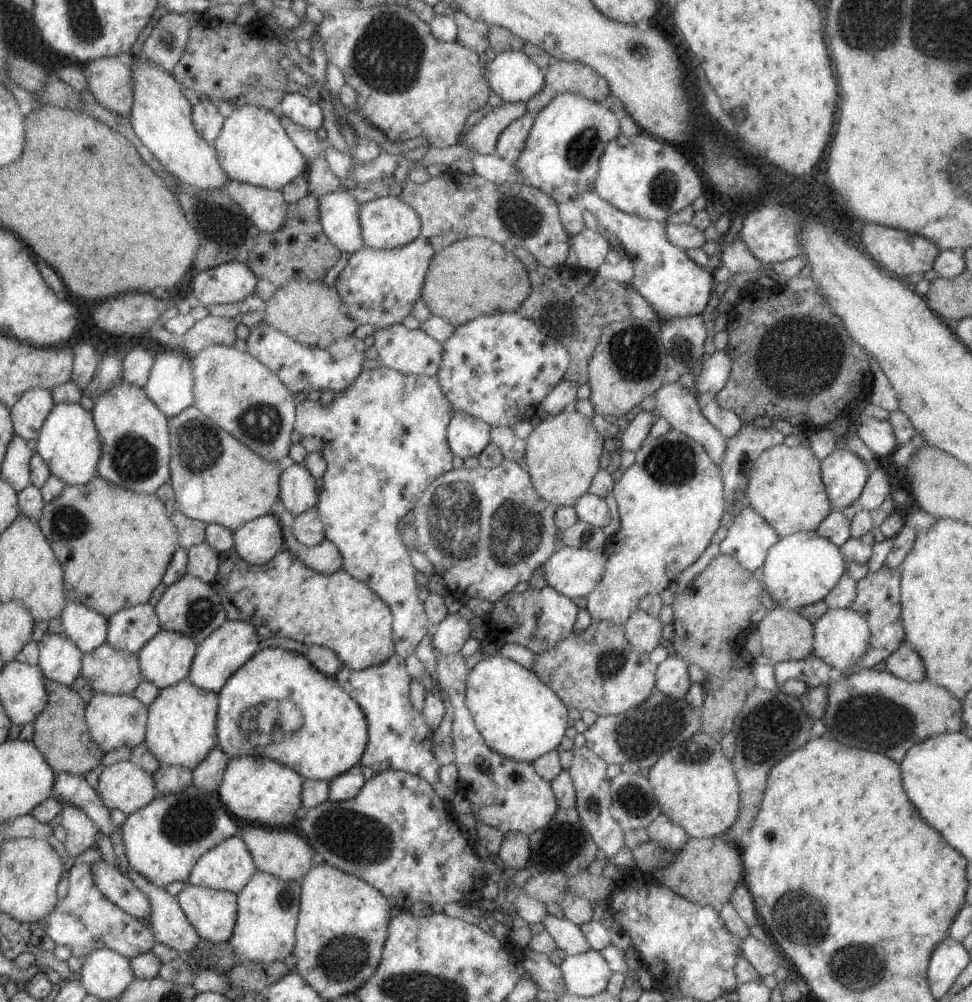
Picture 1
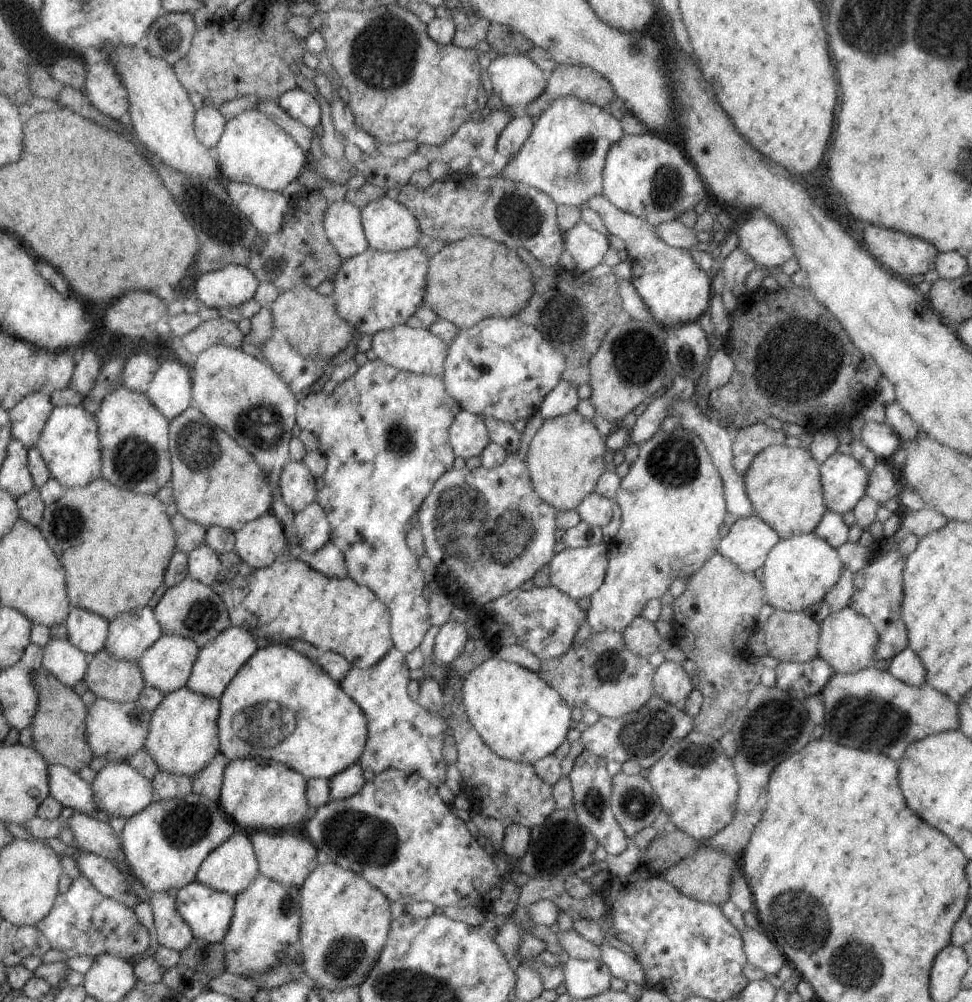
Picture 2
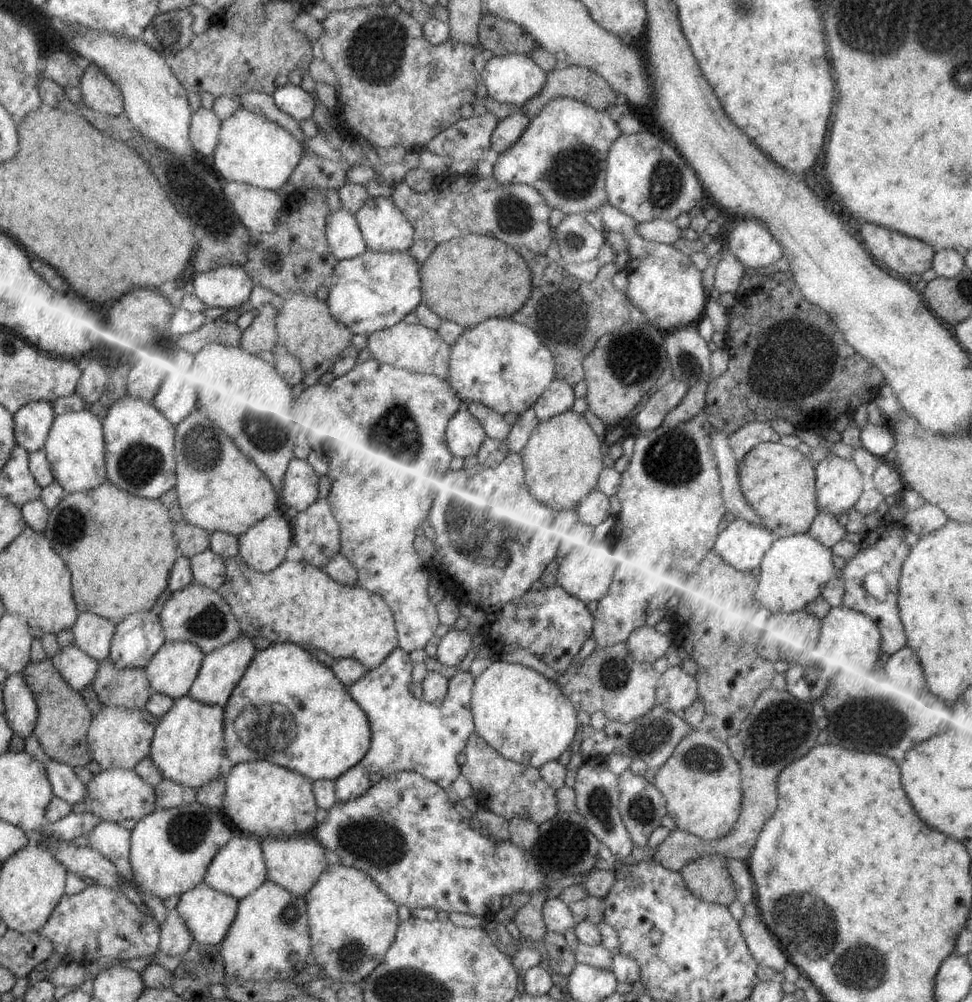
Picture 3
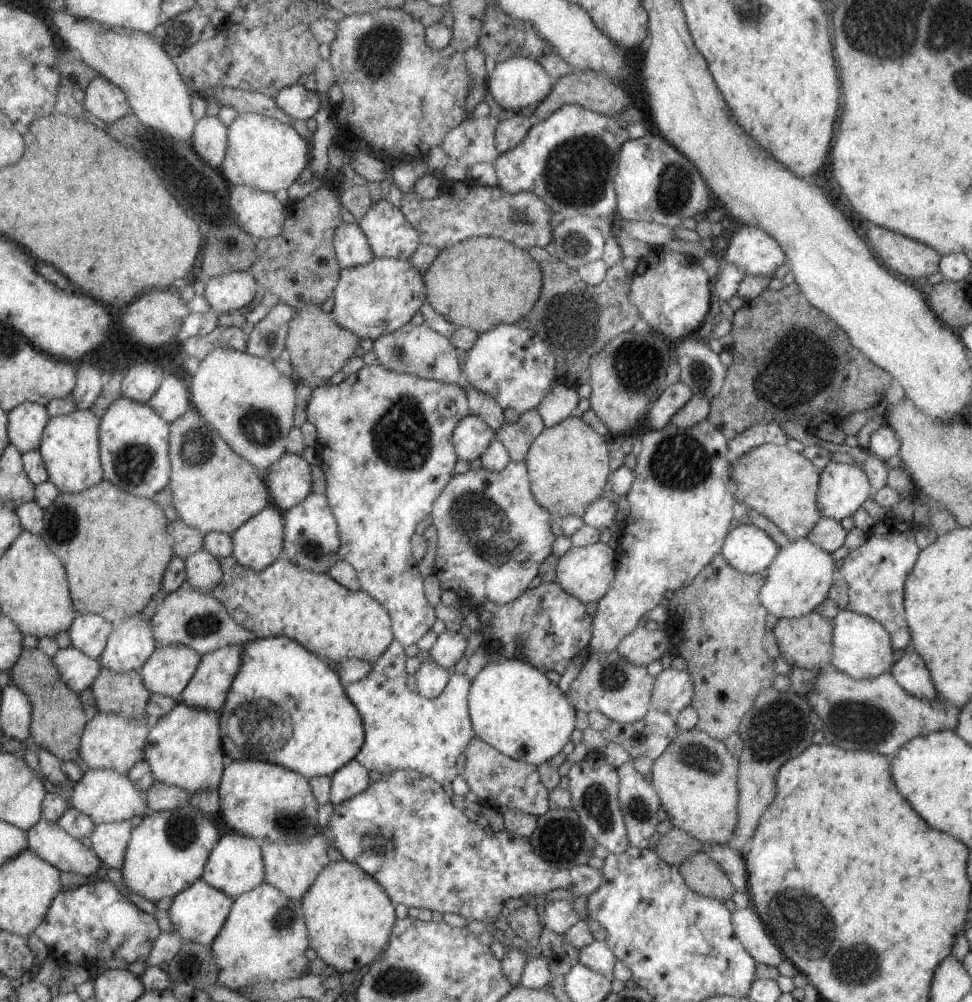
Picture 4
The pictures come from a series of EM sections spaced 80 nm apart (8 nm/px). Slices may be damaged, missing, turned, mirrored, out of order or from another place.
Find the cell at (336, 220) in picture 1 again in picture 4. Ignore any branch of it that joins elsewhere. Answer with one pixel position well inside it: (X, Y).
(350, 245)

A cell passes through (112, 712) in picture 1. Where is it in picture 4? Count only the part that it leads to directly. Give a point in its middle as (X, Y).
(108, 741)

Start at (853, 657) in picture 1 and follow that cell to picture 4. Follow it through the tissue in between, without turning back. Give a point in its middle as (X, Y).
(862, 648)

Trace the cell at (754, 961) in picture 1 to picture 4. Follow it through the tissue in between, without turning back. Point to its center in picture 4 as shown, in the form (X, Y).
(748, 928)

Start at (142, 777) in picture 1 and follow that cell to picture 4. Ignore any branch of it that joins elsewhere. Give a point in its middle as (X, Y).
(107, 797)

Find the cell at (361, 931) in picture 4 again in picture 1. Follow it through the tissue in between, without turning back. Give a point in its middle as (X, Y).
(341, 925)

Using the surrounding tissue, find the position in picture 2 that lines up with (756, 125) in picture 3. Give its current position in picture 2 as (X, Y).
(761, 127)

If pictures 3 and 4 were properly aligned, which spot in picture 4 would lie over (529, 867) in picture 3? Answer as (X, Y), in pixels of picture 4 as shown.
(524, 865)

